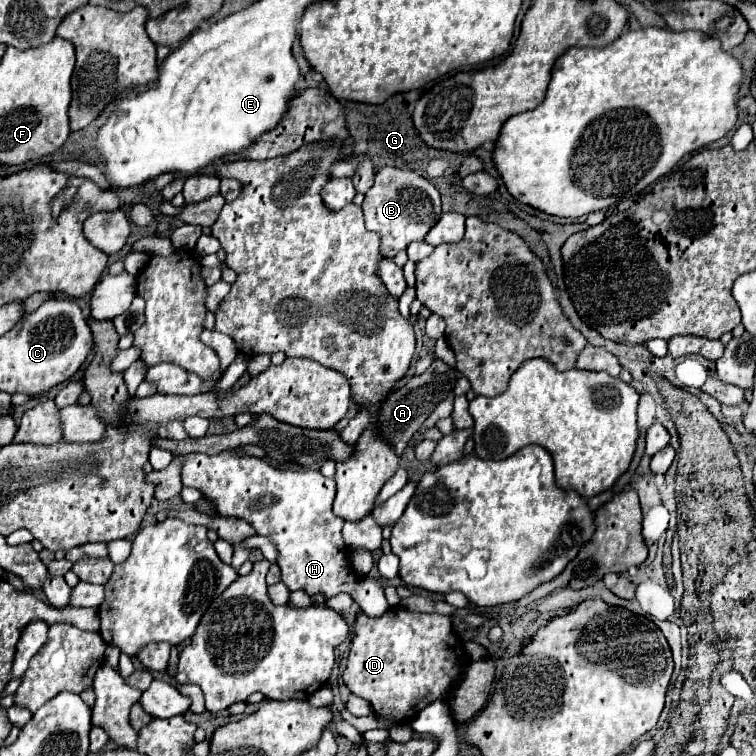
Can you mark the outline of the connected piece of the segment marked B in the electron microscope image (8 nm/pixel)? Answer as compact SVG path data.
M385 166L377 172L375 184L363 200L365 224L381 236L381 250L385 258L393 258L415 240L425 240L427 232L441 218L441 200L437 188L413 170Z

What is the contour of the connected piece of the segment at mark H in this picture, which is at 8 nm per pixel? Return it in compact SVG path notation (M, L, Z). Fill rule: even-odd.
M201 452L183 454L181 480L183 486L199 488L209 500L213 500L219 516L243 518L259 536L267 536L275 544L279 566L271 564L267 584L283 580L291 590L305 590L307 594L323 592L325 598L347 592L369 618L379 618L389 610L383 586L377 580L367 580L343 570L347 560L341 538L343 520L339 520L331 510L335 498L335 480L321 476L319 470L277 470L261 458L233 456L231 452L217 456L207 456ZM219 470L233 470L237 474L215 476Z

